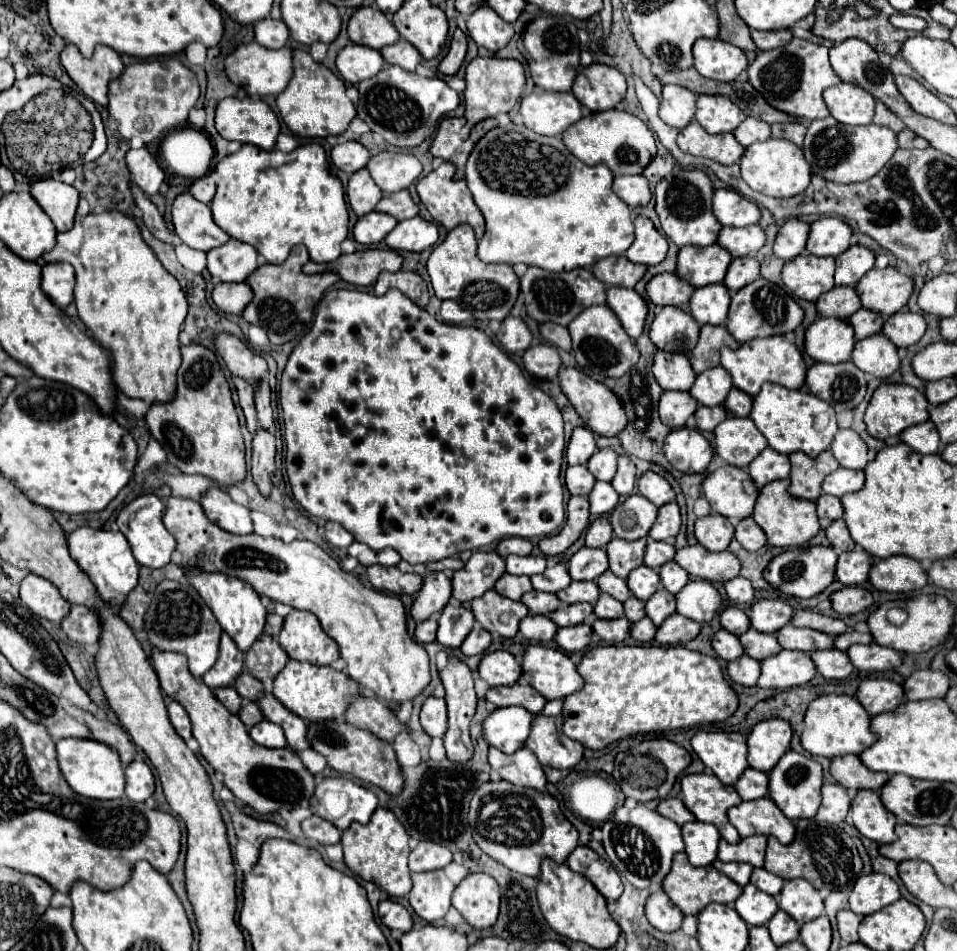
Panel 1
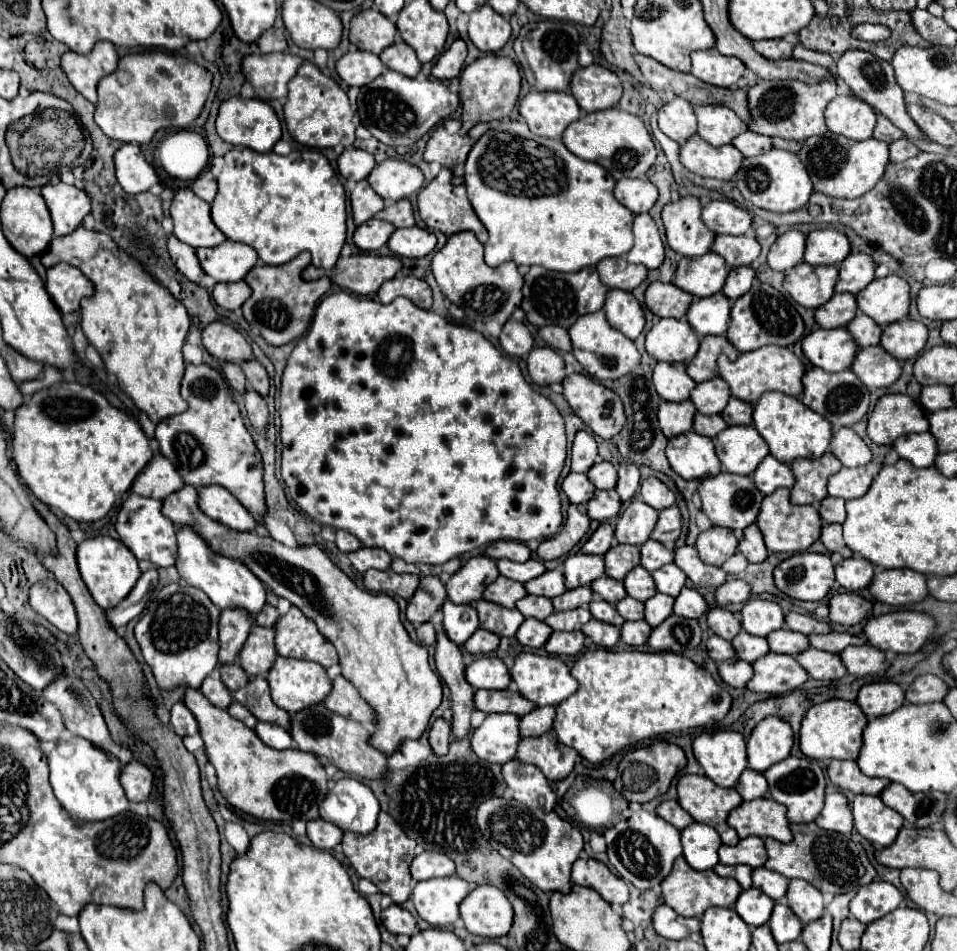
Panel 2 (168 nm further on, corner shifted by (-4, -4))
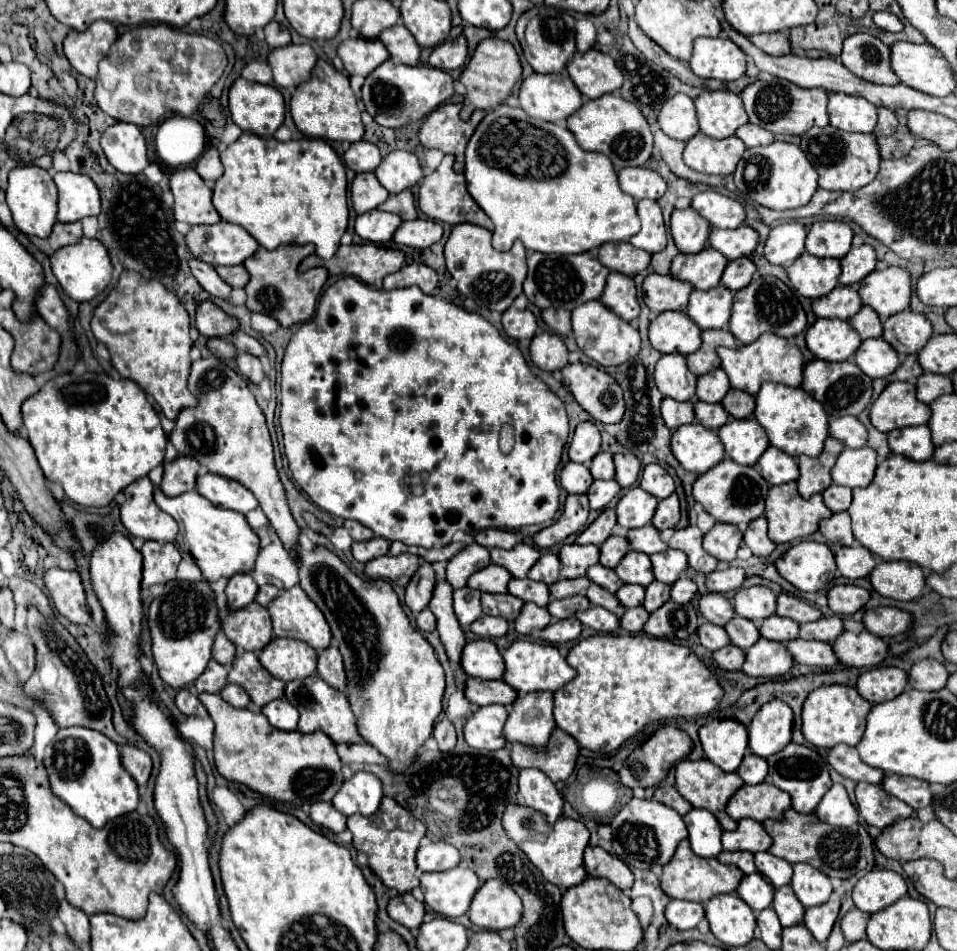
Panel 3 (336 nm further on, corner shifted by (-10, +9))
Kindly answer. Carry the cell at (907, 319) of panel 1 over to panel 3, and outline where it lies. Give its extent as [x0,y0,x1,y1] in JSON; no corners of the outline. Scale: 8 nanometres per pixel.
[882,310,932,354]

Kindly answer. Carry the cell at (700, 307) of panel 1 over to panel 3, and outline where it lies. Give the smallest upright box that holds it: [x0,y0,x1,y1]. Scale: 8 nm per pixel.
[686,284,732,330]

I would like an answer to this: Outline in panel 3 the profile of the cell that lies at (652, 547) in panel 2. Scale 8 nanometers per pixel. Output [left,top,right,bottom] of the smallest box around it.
[626,524,666,554]

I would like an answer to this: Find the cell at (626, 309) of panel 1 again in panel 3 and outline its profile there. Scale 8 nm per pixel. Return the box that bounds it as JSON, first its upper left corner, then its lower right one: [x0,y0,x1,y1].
[598,272,640,322]

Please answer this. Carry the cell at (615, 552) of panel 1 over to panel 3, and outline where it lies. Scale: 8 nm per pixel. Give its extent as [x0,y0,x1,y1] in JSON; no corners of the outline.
[600,536,630,568]

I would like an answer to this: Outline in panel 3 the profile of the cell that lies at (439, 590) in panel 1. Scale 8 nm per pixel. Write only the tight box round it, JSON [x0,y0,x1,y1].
[406,562,436,614]

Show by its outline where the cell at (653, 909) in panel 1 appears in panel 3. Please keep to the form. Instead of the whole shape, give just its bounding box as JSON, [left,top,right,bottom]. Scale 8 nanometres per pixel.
[666,900,704,930]

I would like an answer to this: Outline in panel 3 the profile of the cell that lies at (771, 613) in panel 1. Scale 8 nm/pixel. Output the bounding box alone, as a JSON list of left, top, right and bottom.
[734,586,776,622]

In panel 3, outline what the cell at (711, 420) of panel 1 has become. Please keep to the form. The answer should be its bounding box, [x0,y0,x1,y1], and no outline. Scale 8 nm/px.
[694,400,728,430]

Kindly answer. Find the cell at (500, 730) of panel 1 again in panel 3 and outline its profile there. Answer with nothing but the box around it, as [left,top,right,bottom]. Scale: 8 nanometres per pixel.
[464,706,506,750]

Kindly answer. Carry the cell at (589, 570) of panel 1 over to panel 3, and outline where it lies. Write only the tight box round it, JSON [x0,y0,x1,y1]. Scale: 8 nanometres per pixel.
[558,544,600,578]

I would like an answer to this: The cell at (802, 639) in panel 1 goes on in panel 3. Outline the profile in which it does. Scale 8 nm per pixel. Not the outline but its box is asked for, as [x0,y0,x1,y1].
[760,614,798,642]

